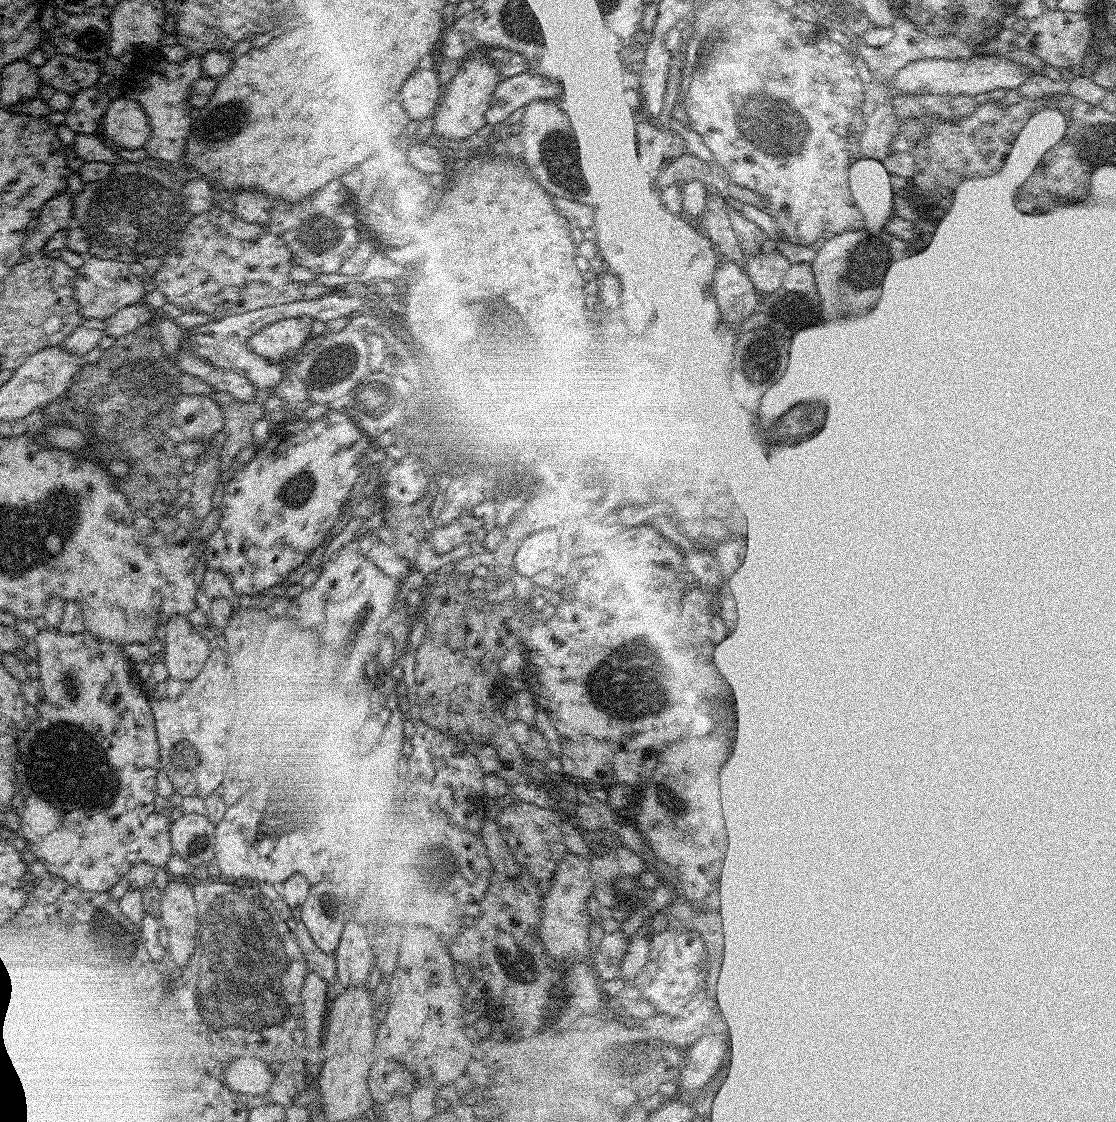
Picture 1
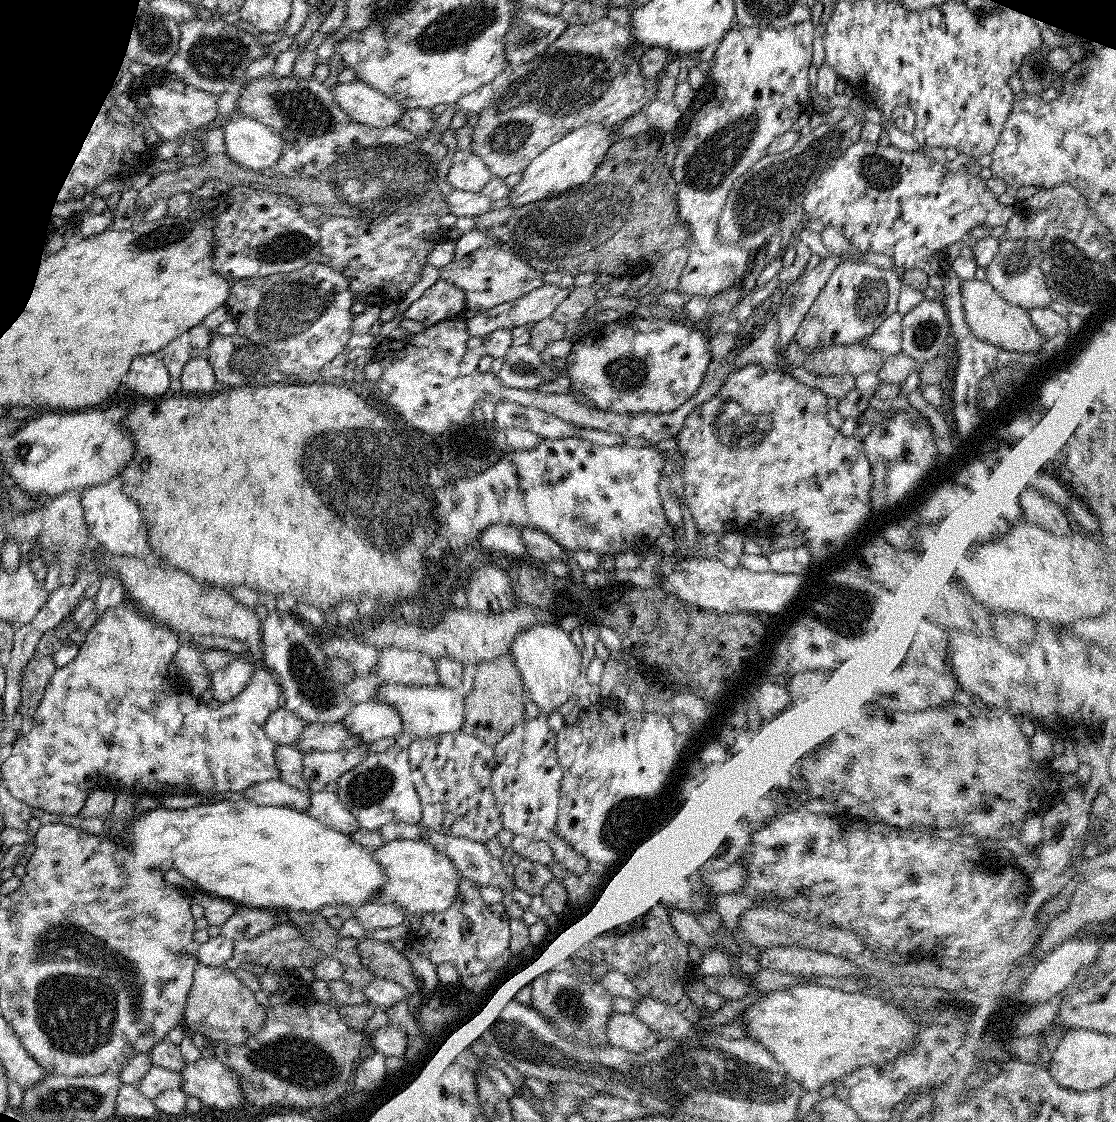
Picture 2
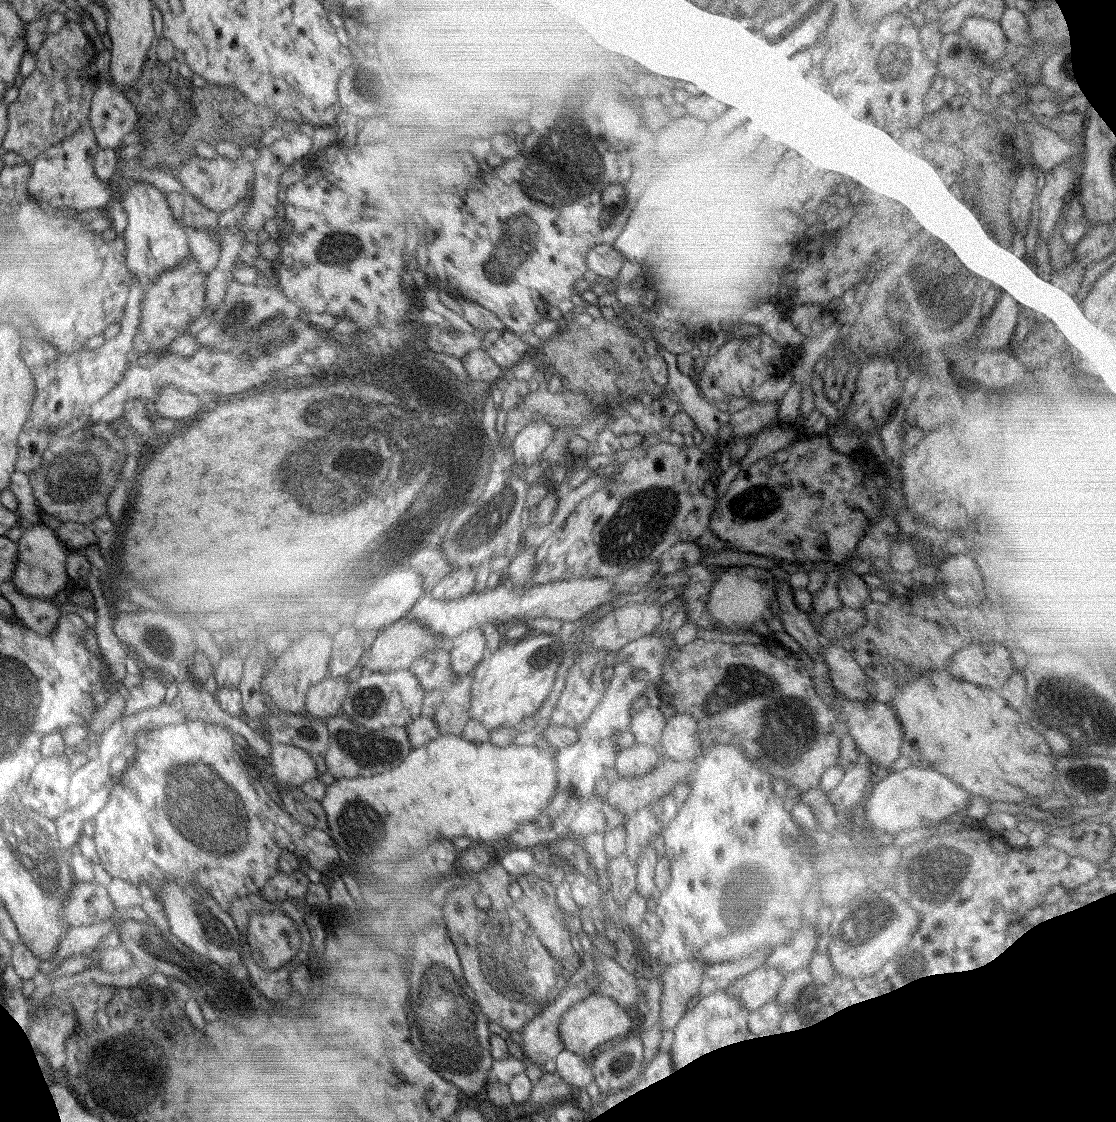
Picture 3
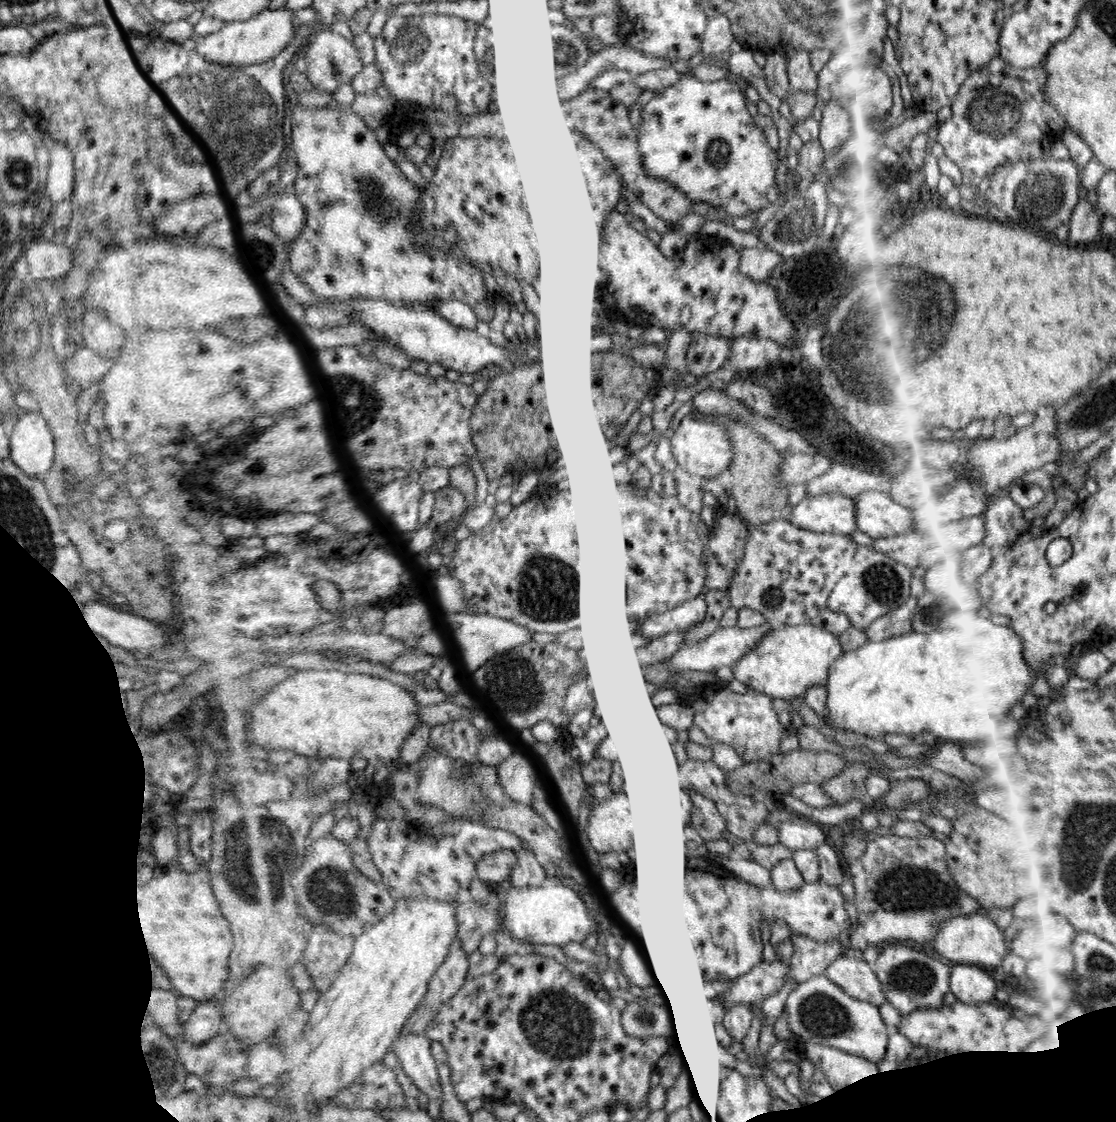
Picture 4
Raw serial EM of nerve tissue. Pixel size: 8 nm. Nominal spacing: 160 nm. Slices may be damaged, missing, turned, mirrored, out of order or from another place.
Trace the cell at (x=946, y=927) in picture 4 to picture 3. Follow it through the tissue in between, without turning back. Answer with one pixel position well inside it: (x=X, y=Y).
(x=600, y=1017)

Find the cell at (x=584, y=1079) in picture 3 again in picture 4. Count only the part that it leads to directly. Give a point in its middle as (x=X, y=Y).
(x=971, y=985)

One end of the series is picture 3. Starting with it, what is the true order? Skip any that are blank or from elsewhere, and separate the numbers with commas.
3, 1, 4, 2

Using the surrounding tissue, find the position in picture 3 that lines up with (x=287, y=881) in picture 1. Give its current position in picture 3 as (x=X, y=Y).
(x=632, y=115)

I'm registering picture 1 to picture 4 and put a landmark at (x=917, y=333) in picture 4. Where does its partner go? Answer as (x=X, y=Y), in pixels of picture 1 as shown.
(x=502, y=304)

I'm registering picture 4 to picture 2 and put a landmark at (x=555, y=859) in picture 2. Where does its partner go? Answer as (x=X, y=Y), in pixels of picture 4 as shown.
(x=668, y=623)

